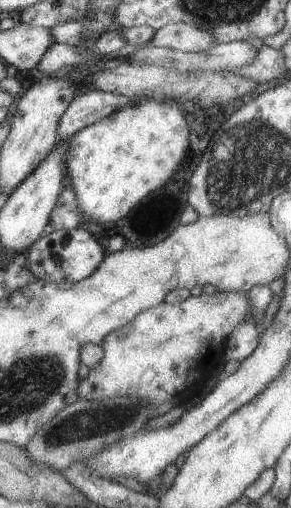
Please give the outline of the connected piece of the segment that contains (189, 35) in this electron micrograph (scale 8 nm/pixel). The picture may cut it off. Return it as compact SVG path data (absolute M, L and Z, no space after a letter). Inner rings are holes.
M166 23L154 31L148 44L176 49L183 53L199 53L216 45L212 34L186 23Z

